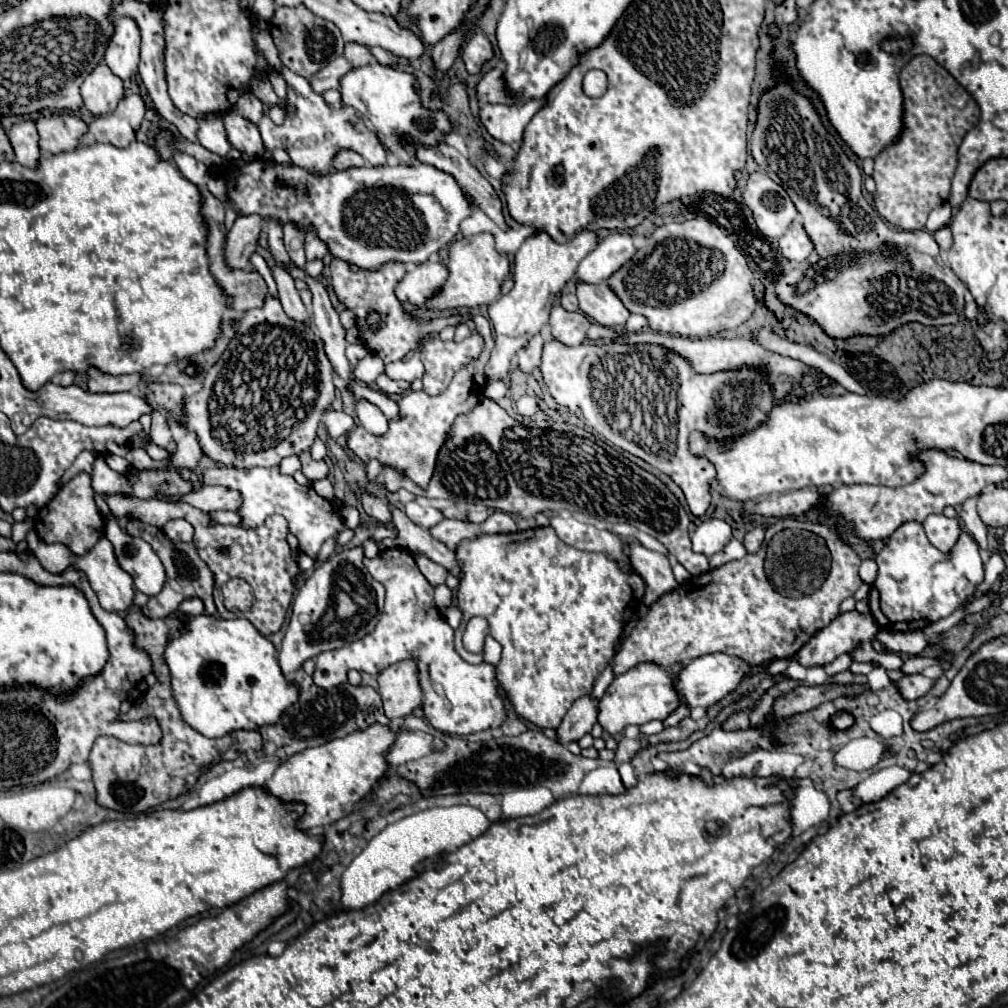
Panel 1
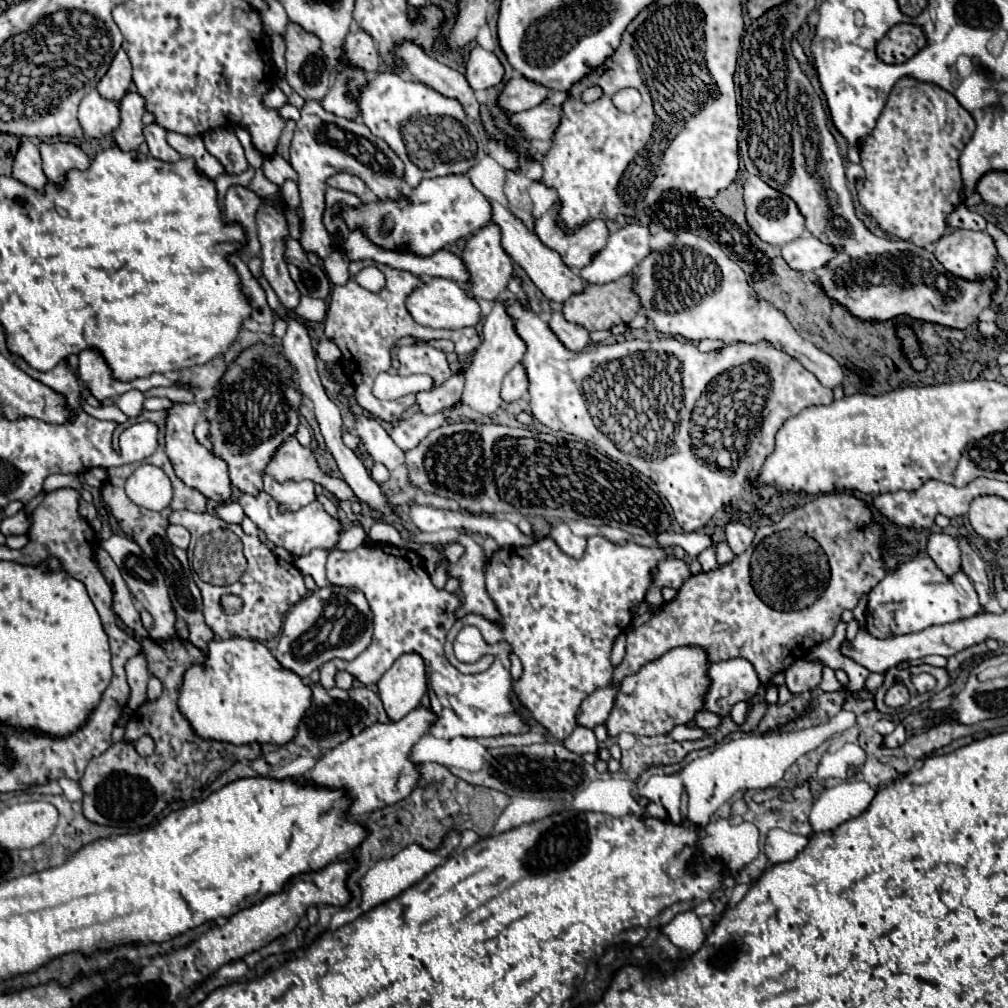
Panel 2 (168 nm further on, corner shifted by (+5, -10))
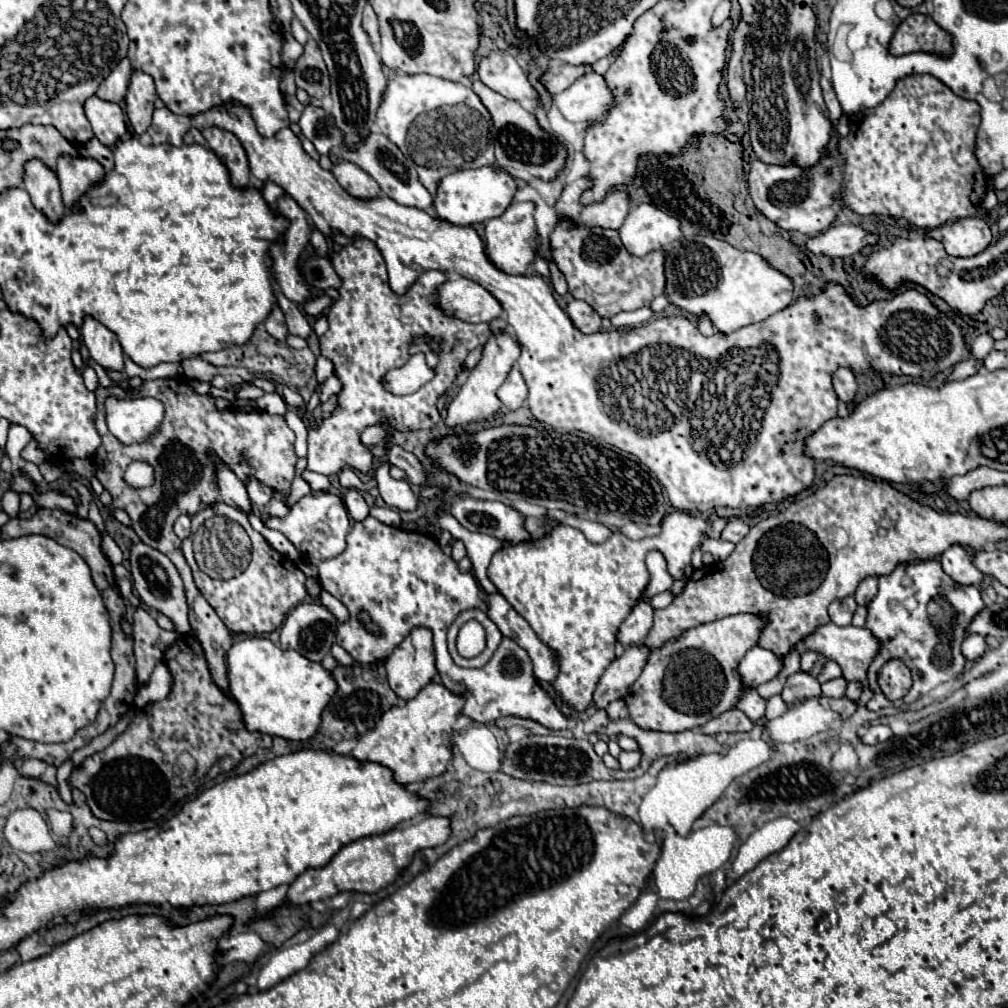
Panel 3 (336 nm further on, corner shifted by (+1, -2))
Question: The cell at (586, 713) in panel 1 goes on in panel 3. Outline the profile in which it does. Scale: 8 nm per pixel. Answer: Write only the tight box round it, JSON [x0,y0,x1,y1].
[594,645,650,709]

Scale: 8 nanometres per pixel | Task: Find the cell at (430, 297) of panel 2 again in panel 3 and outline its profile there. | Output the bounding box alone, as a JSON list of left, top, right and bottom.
[436,277,500,323]

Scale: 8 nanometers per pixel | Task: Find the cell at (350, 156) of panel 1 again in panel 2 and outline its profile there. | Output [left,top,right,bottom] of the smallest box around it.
[326,173,366,195]

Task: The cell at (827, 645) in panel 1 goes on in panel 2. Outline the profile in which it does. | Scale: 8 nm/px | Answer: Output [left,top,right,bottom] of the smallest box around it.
[786,661,822,695]

